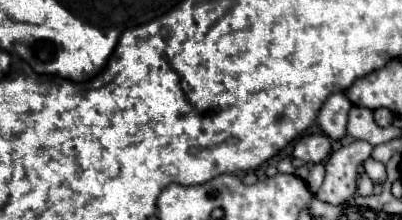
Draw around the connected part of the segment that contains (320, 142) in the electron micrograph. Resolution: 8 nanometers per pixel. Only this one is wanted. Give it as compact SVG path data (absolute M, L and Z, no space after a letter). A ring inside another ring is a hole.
M323 133L303 135L293 151L293 157L303 159L307 163L323 163L331 155L331 139Z

